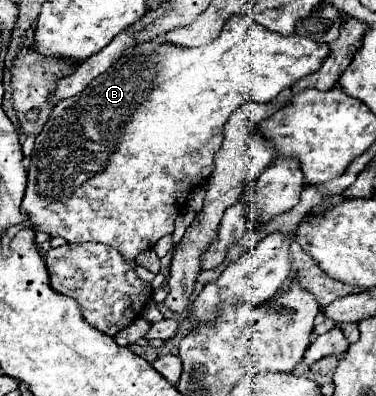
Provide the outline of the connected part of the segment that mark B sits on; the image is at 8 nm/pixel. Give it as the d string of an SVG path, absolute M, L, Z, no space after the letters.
M232 16L226 26L222 28L220 36L206 44L206 46L198 46L198 48L190 48L190 50L180 50L180 46L166 46L166 44L158 44L156 40L134 46L132 50L128 50L122 58L118 58L108 72L104 72L100 78L94 78L88 88L82 94L76 94L76 98L68 98L64 102L60 102L48 122L44 124L42 132L36 136L36 144L34 144L34 152L32 152L32 164L28 168L28 188L22 200L22 212L28 216L24 226L32 228L36 232L46 232L50 236L62 236L66 242L74 244L74 242L102 242L108 246L114 246L116 250L120 250L120 254L124 254L126 260L130 260L131 264L136 266L136 273L141 280L151 282L155 274L146 268L136 264L136 256L148 248L152 248L158 238L172 234L174 232L174 220L176 216L184 210L182 206L186 204L186 196L188 192L204 182L212 170L214 170L214 154L220 150L222 146L222 130L224 130L224 122L228 120L228 116L248 104L248 102L268 102L272 100L282 88L292 86L294 82L298 82L300 78L304 78L306 74L316 72L324 58L328 56L328 44L316 44L310 36L306 38L298 38L298 36L280 36L276 32L270 32L262 26L258 26L252 18L248 16Z

